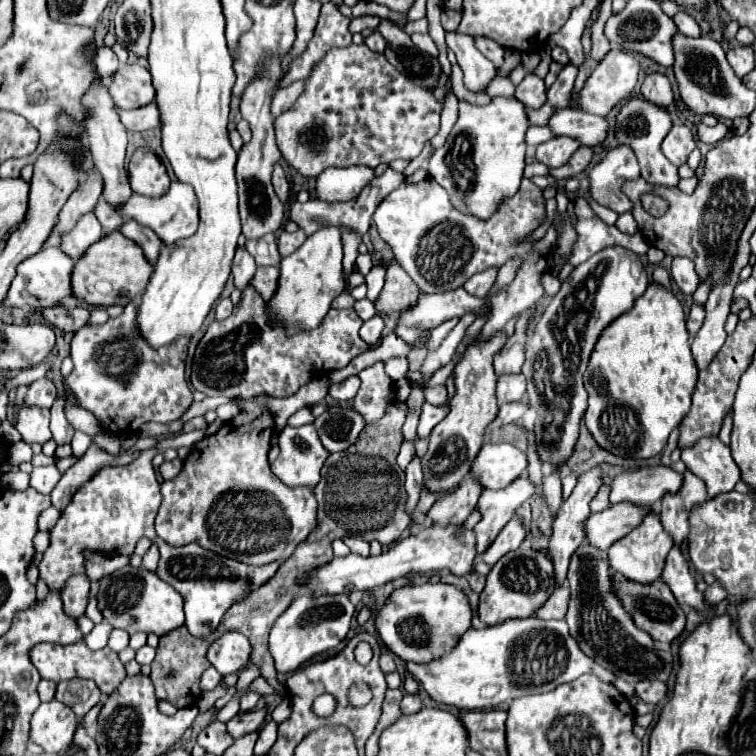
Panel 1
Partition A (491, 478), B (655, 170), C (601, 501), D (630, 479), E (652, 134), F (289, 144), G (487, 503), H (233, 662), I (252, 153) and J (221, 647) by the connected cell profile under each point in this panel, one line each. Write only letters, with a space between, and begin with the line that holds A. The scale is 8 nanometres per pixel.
A
B E
C
D
F
G
H J
I

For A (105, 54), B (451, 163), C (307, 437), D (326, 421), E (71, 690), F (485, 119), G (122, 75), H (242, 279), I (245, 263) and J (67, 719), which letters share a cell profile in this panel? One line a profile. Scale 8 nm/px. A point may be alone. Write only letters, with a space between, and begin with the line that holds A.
A
B F
C
D
E
G
H I
J

